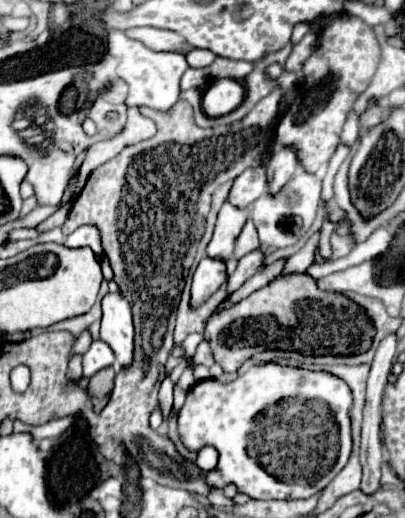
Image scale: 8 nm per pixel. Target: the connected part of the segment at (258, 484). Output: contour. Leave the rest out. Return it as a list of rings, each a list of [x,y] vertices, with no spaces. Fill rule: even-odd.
[[[267,362],[251,366],[245,374],[227,384],[221,384],[215,378],[197,382],[187,392],[187,402],[179,412],[177,430],[179,440],[187,450],[199,452],[207,444],[219,452],[217,470],[205,472],[203,476],[211,490],[221,490],[233,484],[239,494],[247,494],[253,500],[303,500],[321,492],[347,464],[351,454],[351,404],[351,390],[341,378],[325,372]],[[323,402],[329,406],[335,422],[329,418],[329,410]],[[247,450],[259,452],[257,456],[251,456]],[[321,458],[333,460],[329,470],[331,474],[323,474],[323,478],[315,482],[315,460]],[[291,460],[293,478],[297,480],[291,484],[273,474],[265,474],[265,468],[261,466],[285,466],[291,464]],[[309,460],[313,460],[313,472],[307,468],[307,464],[311,464]]]

